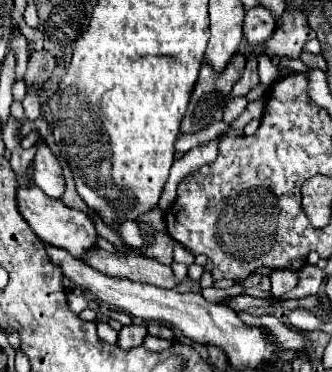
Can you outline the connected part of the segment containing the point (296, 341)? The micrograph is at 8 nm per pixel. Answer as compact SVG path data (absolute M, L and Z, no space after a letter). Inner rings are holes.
M237 311L237 315L251 327L269 327L271 333L279 339L279 343L283 343L287 349L303 349L307 345L305 335L291 331L289 327L285 327L283 323L279 323L275 317L271 315L251 315L247 311Z

